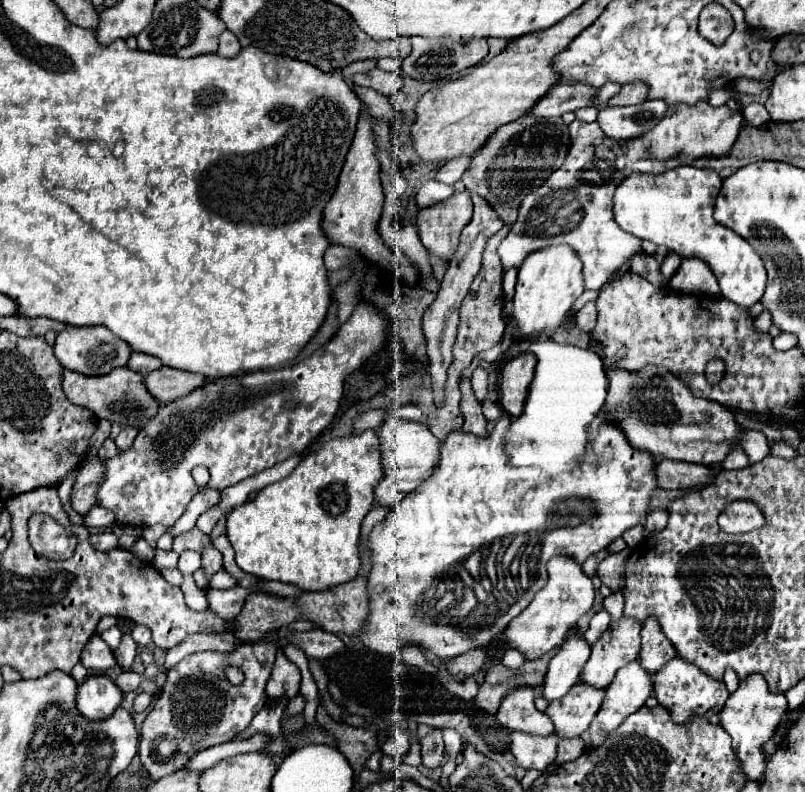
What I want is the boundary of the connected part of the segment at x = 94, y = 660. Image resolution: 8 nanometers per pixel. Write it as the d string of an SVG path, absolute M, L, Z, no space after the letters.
M93 636L87 644L85 644L85 650L81 654L81 664L89 670L97 670L97 672L103 672L111 666L115 666L115 656L111 652L111 648L101 640L101 636Z

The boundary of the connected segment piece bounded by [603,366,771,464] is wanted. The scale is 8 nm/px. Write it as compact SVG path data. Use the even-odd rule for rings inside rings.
M645 366L639 372L607 368L607 376L611 384L603 410L611 422L625 430L629 444L635 448L651 450L655 456L699 464L721 464L735 448L741 448L751 464L771 452L763 432L741 426L729 408L717 406L713 400L695 398L689 388L665 368Z

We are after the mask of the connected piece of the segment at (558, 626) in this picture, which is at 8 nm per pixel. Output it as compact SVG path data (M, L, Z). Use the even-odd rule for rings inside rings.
M555 556L549 560L547 572L549 582L543 586L537 598L533 598L529 610L525 610L525 614L519 614L505 630L505 642L521 650L529 660L541 658L549 650L561 646L565 642L565 636L569 636L569 630L575 628L577 620L593 606L595 598L593 580L583 572L581 564L575 558Z

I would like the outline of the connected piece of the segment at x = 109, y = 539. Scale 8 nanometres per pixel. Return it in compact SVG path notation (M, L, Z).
M111 532L105 534L91 534L91 544L95 550L113 550L117 548L117 538L113 538Z

